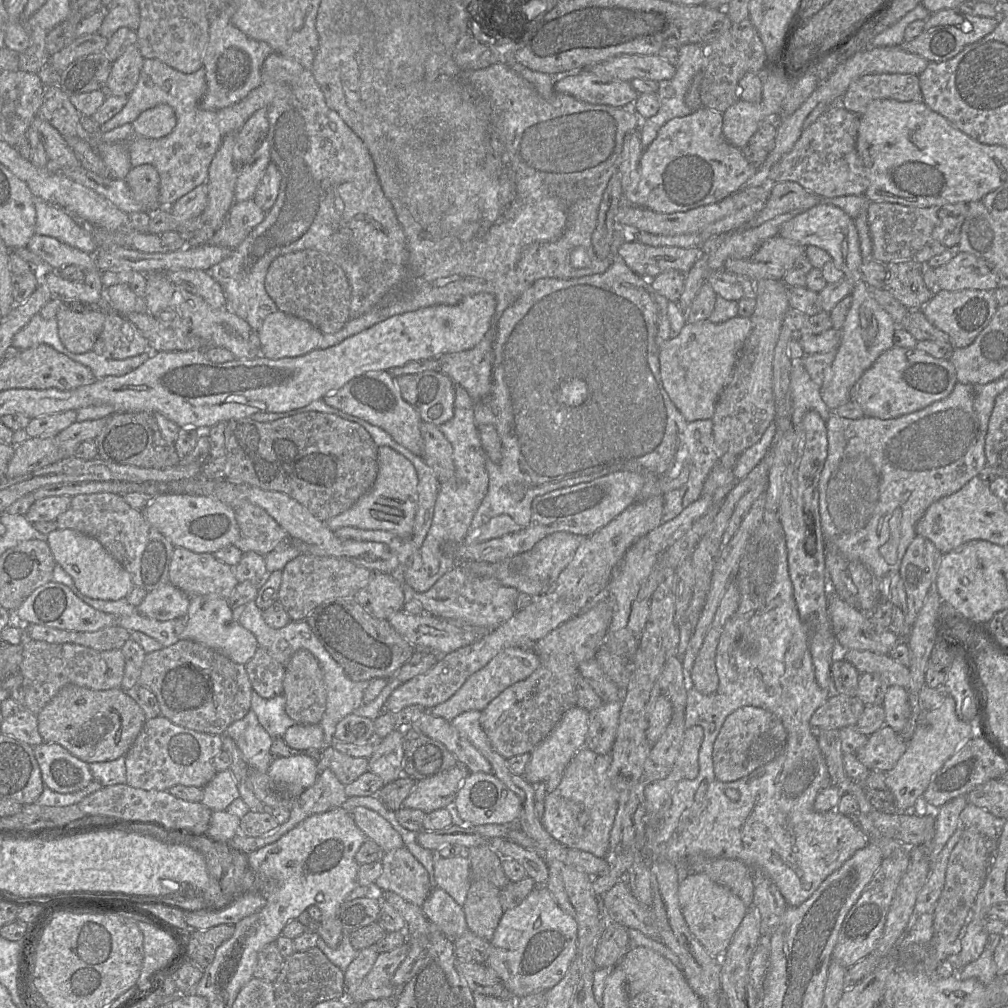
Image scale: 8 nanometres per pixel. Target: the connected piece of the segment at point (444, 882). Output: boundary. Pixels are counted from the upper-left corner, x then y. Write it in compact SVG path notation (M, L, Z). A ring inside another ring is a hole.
M467 856L436 857L436 886L445 890L459 905L464 905L472 880L471 863Z

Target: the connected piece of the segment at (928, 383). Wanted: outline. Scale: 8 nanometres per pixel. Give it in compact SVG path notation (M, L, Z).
M893 346L882 353L851 390L851 400L860 405L864 415L893 419L919 411L948 397L958 383L950 360L935 358L917 348Z

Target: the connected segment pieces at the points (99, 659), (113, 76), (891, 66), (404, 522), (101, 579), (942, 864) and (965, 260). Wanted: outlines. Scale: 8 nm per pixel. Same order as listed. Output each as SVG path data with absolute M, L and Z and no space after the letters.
M28 639L23 643L23 660L19 667L25 693L23 708L37 715L69 684L97 691L121 688L124 667L125 659L121 649L99 651L79 644Z
M138 44L129 46L125 52L111 64L105 91L114 96L129 96L134 90L143 66Z
M899 46L875 47L871 50L859 51L840 64L831 76L820 81L817 88L811 95L794 111L790 116L784 117L776 122L776 137L772 148L764 162L757 168L755 174L747 180L742 188L757 187L769 182L768 176L771 168L785 154L787 154L805 129L809 127L821 114L833 106L841 105L841 98L847 91L849 85L856 78L867 74L901 73L901 74L921 74L929 61L919 55L912 54Z
M387 446L378 448L377 464L378 473L371 488L349 509L325 522L330 530L335 532L350 526L364 530L386 530L402 537L412 534L418 503L416 469L406 457Z
M57 529L47 535L47 543L56 563L71 576L77 588L85 596L115 601L125 598L134 587L130 574L96 539L74 529Z
M960 821L959 827L947 841L940 854L937 856L935 863L931 864L932 869L924 886L917 896L913 913L915 917L924 913L932 913L934 911L936 903L939 900L944 888L946 869L950 854L959 842L963 833L963 829L965 828L962 826Z
M957 252L947 263L934 268L939 289L959 291L965 289L995 291L998 277L983 258L968 252Z

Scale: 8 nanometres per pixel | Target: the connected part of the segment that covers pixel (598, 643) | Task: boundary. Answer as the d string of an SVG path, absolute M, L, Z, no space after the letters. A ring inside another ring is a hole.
M607 599L591 601L580 614L552 630L535 643L534 651L540 658L540 666L528 678L502 691L481 711L480 725L492 748L499 755L509 759L520 754L531 753L551 732L564 713L576 705L579 665L583 661L594 658L596 652L605 645L612 614L612 602Z

